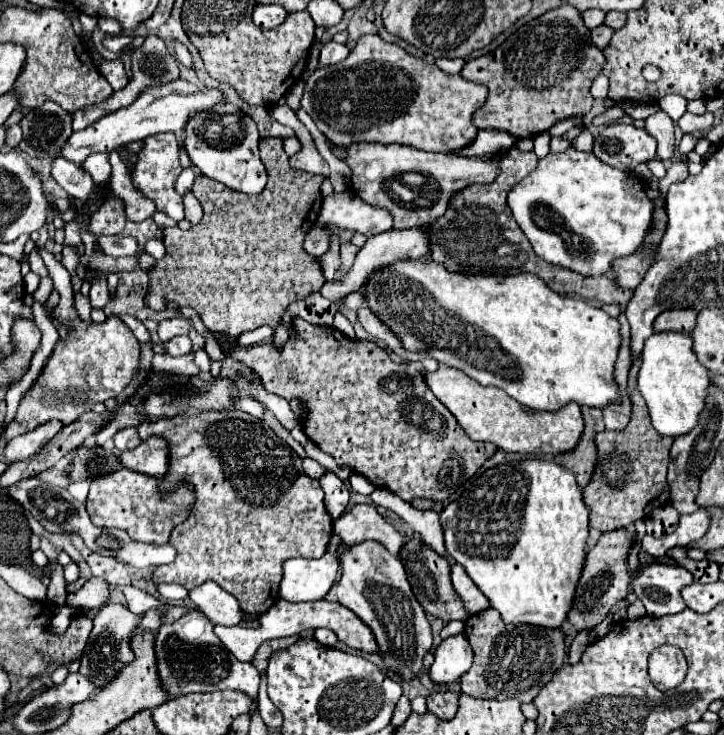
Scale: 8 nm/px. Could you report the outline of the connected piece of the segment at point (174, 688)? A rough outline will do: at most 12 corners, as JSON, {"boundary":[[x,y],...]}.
{"boundary":[[200,611],[156,635],[170,695],[234,689],[258,701],[260,673],[238,661]]}

